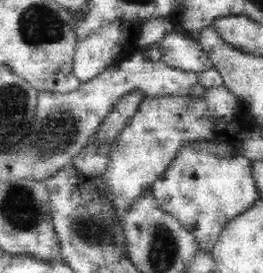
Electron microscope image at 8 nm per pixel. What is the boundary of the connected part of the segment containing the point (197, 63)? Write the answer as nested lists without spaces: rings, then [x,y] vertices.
[[[177,31],[162,42],[162,49],[163,60],[176,68],[197,74],[215,68],[212,56],[204,50],[204,45],[196,37]]]

